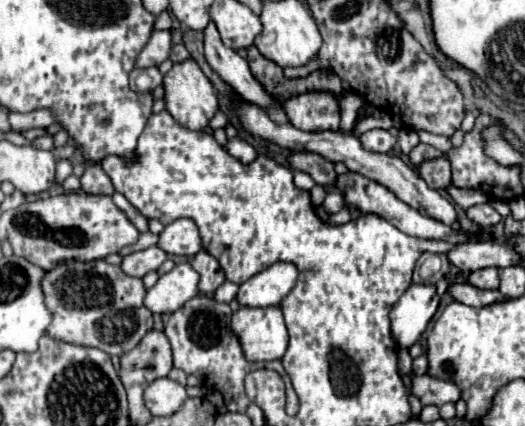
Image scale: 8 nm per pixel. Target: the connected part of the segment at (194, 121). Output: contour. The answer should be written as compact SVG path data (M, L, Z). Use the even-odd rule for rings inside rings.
M188 58L184 62L176 62L168 74L164 74L164 100L166 100L166 110L172 114L172 118L192 130L204 130L218 110L218 98L216 92L210 84L210 80L204 76L204 72L198 68L198 64Z

